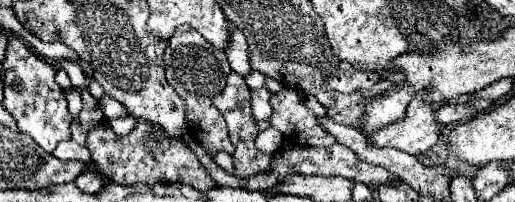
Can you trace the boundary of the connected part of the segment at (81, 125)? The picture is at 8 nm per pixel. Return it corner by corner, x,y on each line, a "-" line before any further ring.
82,91
82,111
80,115
71,123
72,140
84,145
88,133
98,127
100,123
104,123
104,113
100,107
100,101
94,99
88,91

